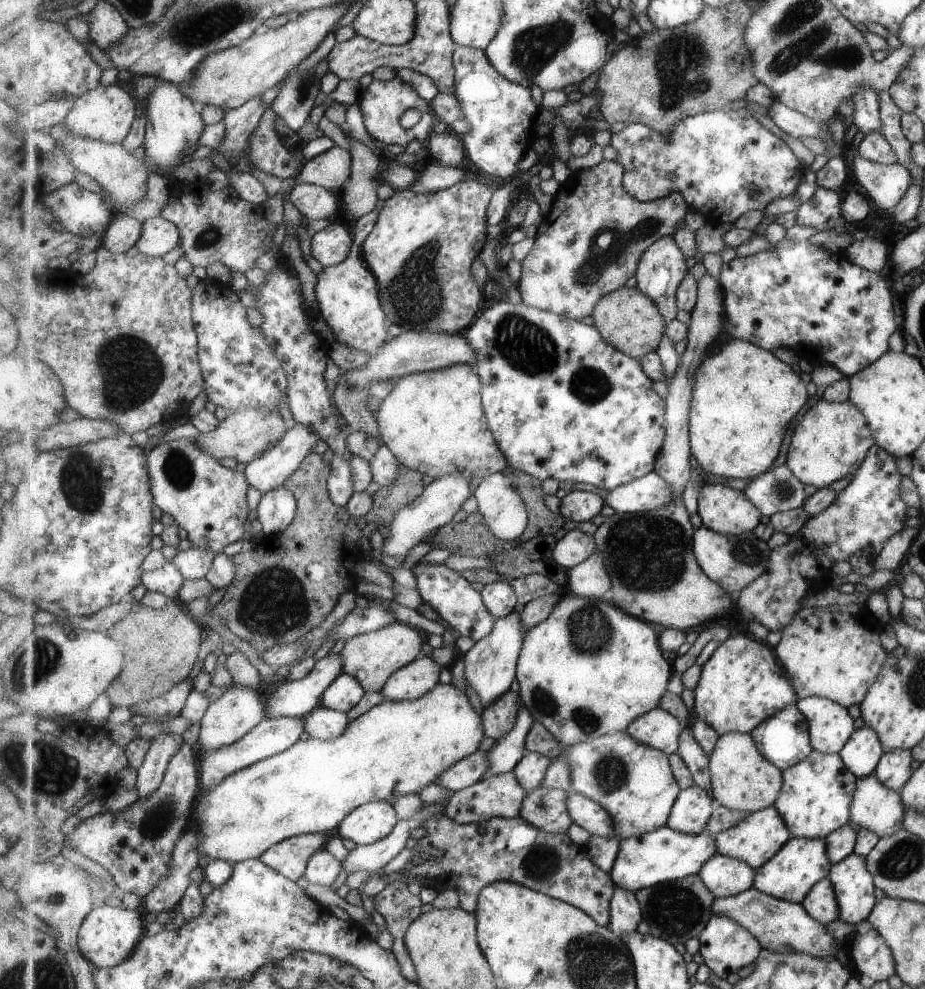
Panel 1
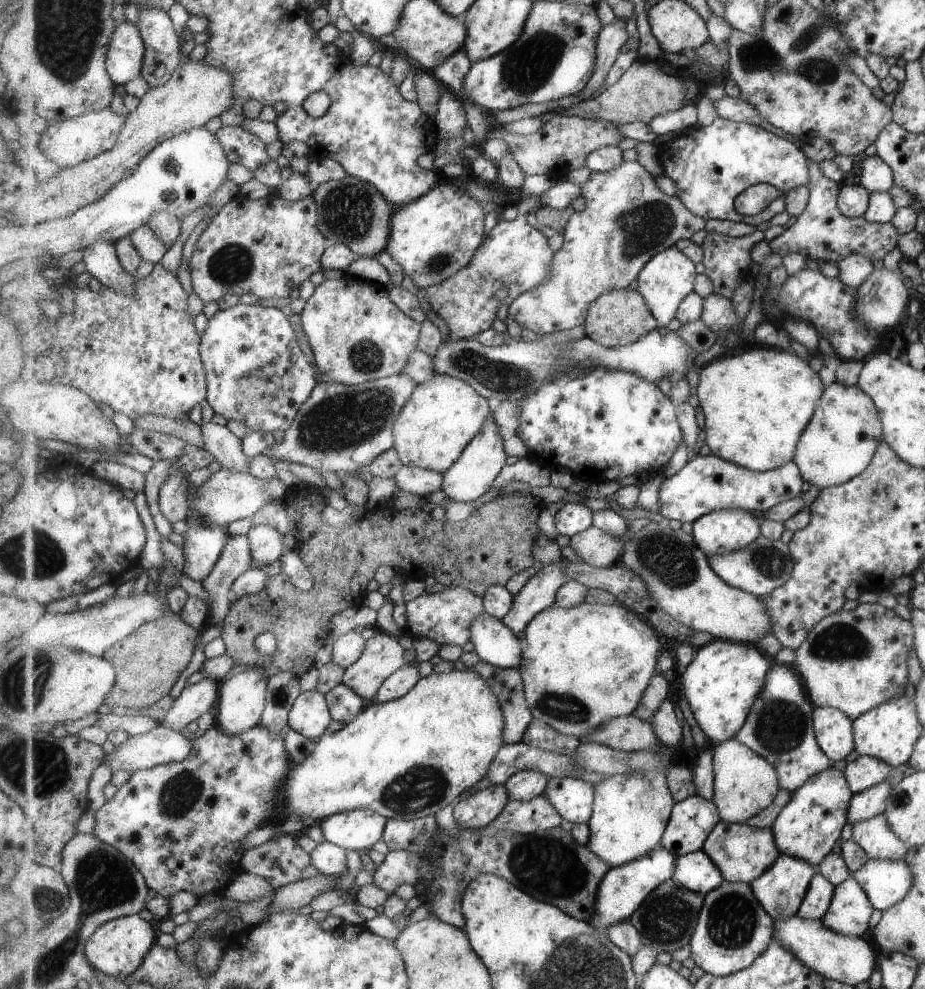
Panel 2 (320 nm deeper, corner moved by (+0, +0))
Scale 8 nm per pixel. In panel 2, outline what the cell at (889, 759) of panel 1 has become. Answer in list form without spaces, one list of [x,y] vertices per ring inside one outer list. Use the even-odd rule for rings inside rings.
[[[883,779],[879,784],[854,794],[848,804],[848,821],[855,824],[883,813],[889,791],[889,784]]]

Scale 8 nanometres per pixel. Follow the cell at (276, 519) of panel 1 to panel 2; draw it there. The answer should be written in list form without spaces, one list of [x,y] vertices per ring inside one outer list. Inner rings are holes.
[[[257,524],[255,528],[250,528],[248,536],[255,560],[253,567],[271,565],[279,561],[286,551],[283,546],[283,534],[271,524]]]

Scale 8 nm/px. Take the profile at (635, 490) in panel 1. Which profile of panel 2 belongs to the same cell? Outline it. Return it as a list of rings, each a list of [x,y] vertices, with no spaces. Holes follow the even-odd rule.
[[[713,454],[697,455],[677,473],[665,479],[658,491],[659,515],[664,522],[694,523],[715,510],[743,508],[751,512],[765,512],[778,504],[801,495],[804,476],[793,460],[769,471],[754,471]]]

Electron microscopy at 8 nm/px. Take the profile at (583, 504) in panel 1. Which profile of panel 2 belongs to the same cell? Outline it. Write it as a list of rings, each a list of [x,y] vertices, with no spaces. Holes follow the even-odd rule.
[[[565,503],[557,512],[557,532],[565,536],[575,536],[594,525],[595,512],[579,503]]]

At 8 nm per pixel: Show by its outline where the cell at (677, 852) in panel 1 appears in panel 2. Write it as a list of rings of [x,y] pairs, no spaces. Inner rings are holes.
[[[659,846],[643,858],[613,867],[600,884],[600,891],[597,893],[597,916],[593,916],[591,923],[607,929],[611,924],[630,919],[653,890],[657,890],[666,880],[673,879],[676,858],[665,847]]]

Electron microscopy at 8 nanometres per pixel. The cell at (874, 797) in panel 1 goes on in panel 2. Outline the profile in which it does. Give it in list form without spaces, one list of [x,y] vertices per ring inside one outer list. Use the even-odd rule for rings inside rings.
[[[883,813],[852,824],[851,840],[868,854],[869,859],[903,860],[907,846],[889,828]]]

